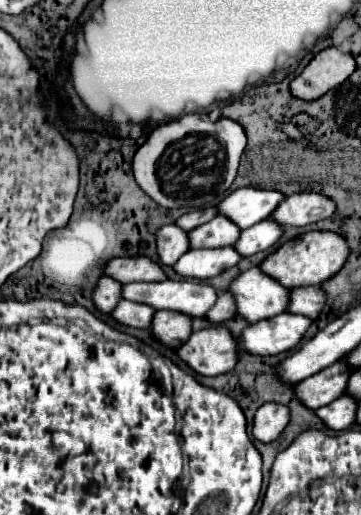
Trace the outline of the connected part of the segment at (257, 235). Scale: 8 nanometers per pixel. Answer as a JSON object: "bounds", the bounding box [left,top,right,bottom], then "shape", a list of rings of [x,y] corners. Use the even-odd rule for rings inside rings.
{"bounds":[234,218,284,256],"shape":[[[266,218],[262,222],[242,230],[242,236],[238,238],[238,244],[234,244],[234,248],[238,248],[238,252],[242,252],[242,256],[252,256],[256,252],[272,248],[280,240],[282,232],[284,232],[284,228],[276,220]]]}

